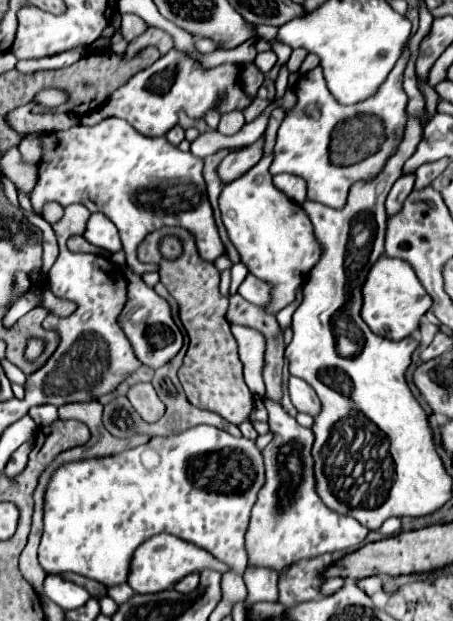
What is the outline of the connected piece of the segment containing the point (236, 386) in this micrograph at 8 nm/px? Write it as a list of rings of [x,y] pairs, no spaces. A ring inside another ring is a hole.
[[[162,228],[146,236],[146,240],[138,246],[138,258],[142,262],[156,262],[160,266],[160,282],[180,306],[180,320],[190,336],[190,348],[186,352],[182,368],[178,370],[178,380],[190,404],[202,410],[216,412],[232,424],[248,420],[248,414],[252,410],[252,394],[242,380],[238,344],[228,328],[228,298],[224,298],[218,290],[220,272],[214,268],[212,262],[200,260],[192,234],[184,232],[182,228]],[[164,236],[176,236],[182,242],[182,254],[178,258],[166,260],[162,256],[158,246]]]

